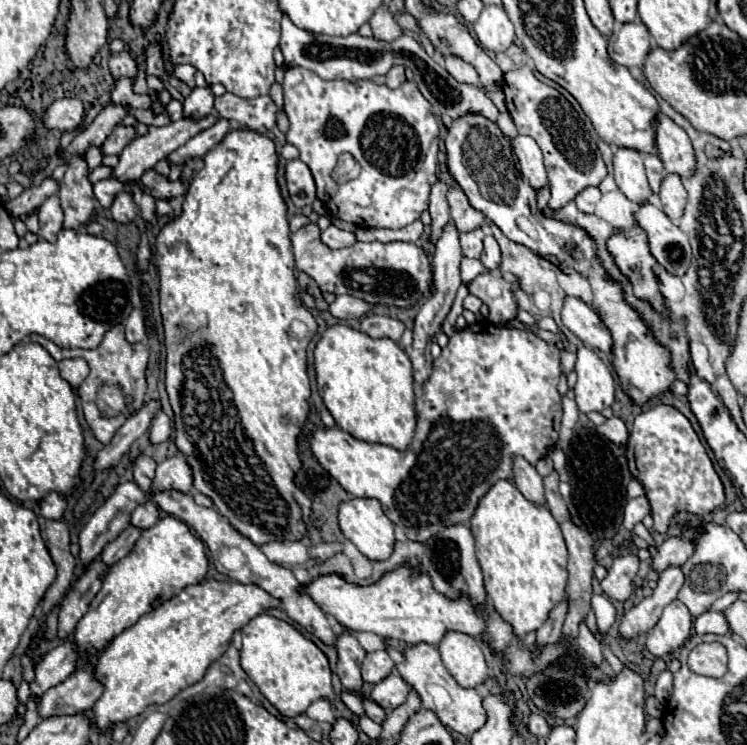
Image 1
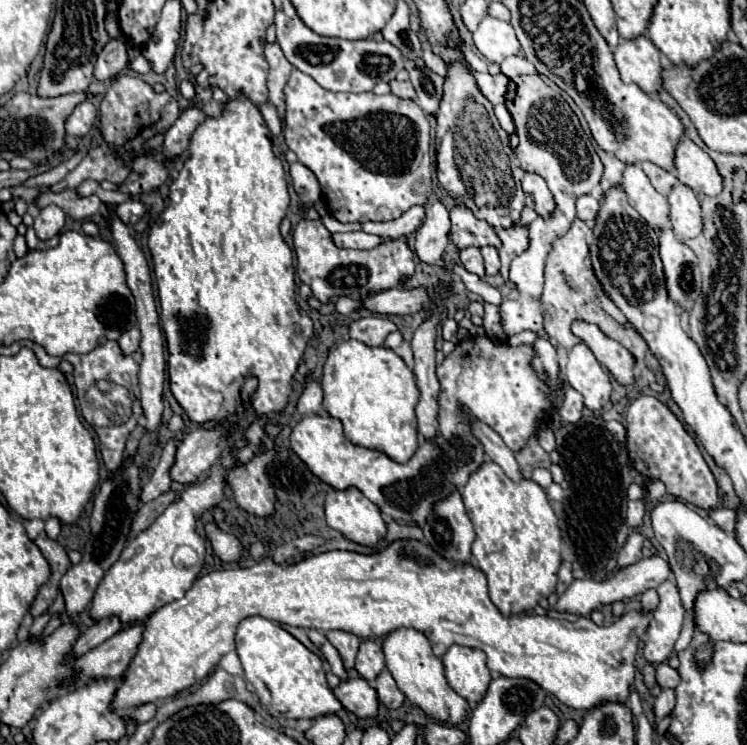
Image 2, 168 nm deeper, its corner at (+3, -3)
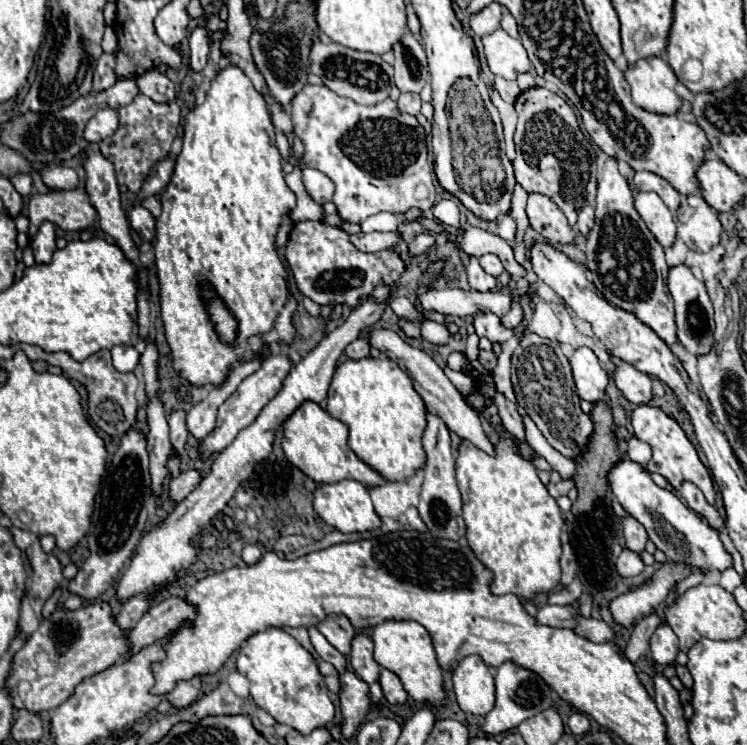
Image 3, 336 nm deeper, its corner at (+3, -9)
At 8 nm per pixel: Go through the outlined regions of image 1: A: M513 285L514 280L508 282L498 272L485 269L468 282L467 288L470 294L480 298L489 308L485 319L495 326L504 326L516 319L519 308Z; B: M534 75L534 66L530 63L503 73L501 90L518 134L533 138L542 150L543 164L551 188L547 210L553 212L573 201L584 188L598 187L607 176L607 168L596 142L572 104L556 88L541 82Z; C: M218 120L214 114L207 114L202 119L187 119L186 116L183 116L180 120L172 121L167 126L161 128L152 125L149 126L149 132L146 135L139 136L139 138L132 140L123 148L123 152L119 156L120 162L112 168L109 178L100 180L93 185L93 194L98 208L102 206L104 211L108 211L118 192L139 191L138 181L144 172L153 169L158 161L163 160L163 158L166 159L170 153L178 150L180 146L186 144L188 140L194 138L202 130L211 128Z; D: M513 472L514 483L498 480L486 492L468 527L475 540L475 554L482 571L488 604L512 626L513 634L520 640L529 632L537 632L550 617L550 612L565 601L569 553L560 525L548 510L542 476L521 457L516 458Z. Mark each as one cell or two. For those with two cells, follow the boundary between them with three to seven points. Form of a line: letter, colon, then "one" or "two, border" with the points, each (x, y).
A: one
B: one
C: two, border (109, 177), (114, 177), (123, 183), (137, 181)
D: two, border (514, 482), (515, 487), (527, 499), (546, 507)

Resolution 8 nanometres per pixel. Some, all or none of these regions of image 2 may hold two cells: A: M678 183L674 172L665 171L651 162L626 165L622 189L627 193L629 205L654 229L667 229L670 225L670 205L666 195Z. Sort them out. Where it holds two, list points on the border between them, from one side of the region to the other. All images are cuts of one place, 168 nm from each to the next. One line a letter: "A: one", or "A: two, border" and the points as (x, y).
A: two, border (640, 165), (650, 183), (665, 196)

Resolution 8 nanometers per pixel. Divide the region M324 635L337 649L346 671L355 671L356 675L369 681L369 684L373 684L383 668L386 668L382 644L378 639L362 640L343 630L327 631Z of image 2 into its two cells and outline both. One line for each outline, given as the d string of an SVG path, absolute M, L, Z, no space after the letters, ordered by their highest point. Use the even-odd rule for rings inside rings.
M343 630L327 631L324 632L324 635L329 643L337 649L346 671L353 673L355 658L359 652L359 644L361 644L362 639Z
M376 638L361 640L354 665L356 675L373 684L383 668L386 663L381 641Z

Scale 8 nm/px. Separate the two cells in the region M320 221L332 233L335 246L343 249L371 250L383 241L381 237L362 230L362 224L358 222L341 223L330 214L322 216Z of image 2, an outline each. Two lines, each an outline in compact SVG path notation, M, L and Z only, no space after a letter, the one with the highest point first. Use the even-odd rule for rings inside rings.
M325 214L320 219L325 225L325 228L330 231L332 234L340 233L340 232L355 232L362 230L362 224L356 223L341 223L333 217L333 215Z
M365 230L335 233L332 234L332 239L335 246L354 250L371 250L383 241L381 237L366 233Z

